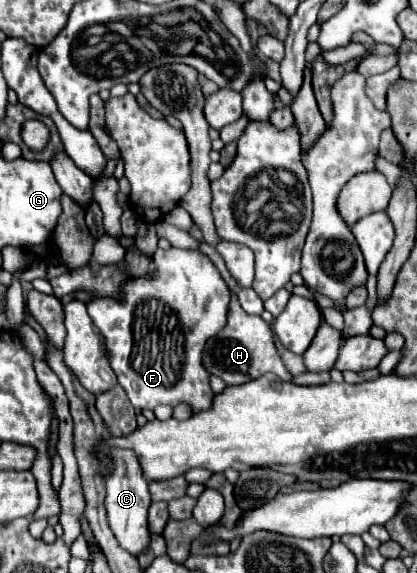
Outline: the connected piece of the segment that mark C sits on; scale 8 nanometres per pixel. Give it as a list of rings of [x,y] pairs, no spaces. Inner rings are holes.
[[[114,449],[112,451],[116,467],[114,473],[106,479],[106,513],[108,513],[108,523],[118,539],[120,547],[132,553],[134,557],[150,547],[150,529],[148,529],[148,507],[150,507],[150,491],[148,491],[148,481],[142,475],[142,469],[136,461],[134,451],[126,449]]]

